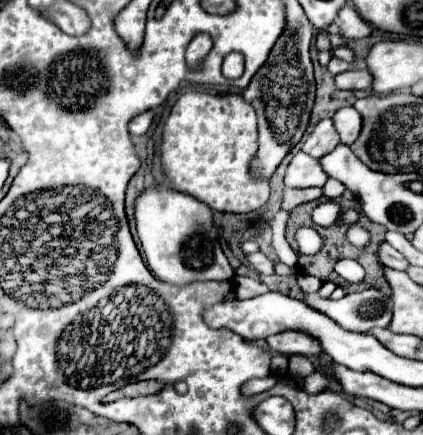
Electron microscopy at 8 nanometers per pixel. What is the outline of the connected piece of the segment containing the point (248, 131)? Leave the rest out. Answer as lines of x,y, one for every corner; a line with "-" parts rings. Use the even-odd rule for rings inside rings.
187,92
183,94
175,106
171,108
169,118
163,128
163,144
161,144
161,162
165,176
173,182
173,186
181,192
187,192
217,212
233,212
247,214
261,208
269,198
269,182
255,180
249,174
249,160
257,152
257,118
251,104
247,104
241,96
217,96
205,92

